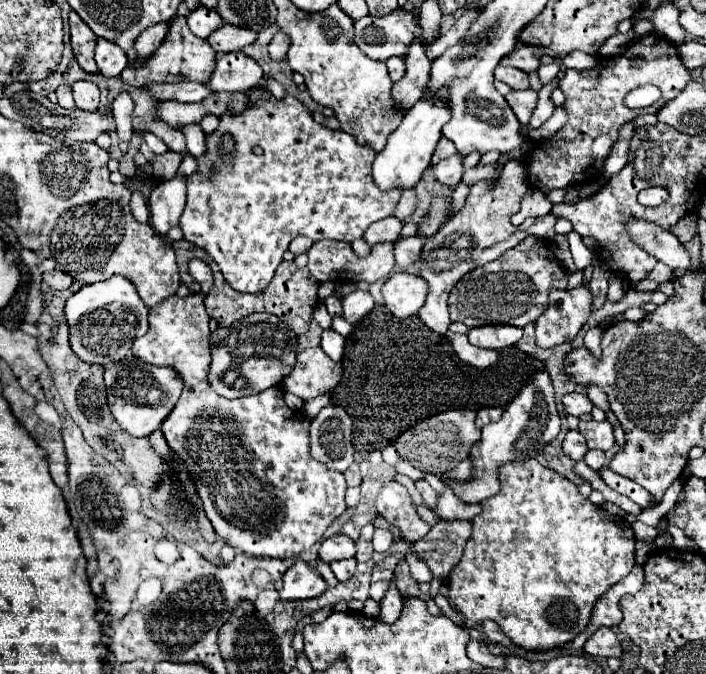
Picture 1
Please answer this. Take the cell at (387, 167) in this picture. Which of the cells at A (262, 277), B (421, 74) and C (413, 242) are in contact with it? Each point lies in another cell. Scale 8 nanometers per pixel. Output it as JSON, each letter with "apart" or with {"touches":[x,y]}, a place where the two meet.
{"A":{"touches":[377,183]},"B":{"touches":[415,100]},"C":"apart"}

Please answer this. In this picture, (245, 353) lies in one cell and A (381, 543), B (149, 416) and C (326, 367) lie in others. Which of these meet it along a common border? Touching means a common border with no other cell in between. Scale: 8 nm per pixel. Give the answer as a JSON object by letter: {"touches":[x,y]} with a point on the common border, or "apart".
{"A":"apart","B":"apart","C":{"touches":[291,368]}}

